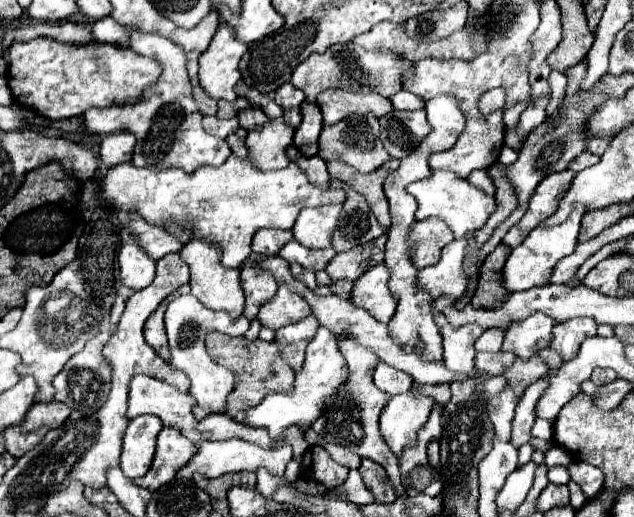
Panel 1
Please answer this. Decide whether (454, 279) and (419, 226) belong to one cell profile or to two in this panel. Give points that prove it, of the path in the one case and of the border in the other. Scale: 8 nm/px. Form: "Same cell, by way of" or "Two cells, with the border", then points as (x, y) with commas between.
Two cells, with the border (417, 270), (438, 263), (442, 249), (455, 238)

